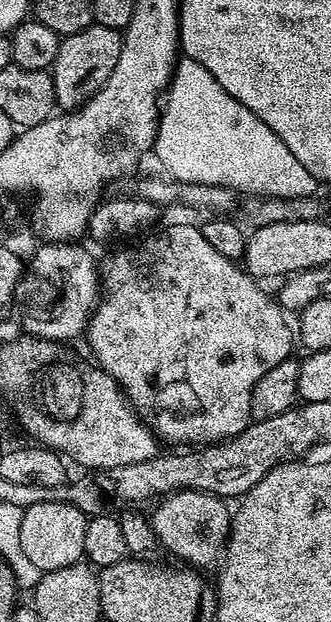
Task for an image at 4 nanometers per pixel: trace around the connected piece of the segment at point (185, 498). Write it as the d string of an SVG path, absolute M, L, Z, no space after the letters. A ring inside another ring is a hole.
M175 491L166 494L160 500L161 503L151 514L153 532L157 534L157 542L162 548L165 547L171 554L185 565L194 568L209 567L220 564L225 554L225 544L229 541L229 525L231 522L231 507L226 500L219 495L209 495L205 491Z

